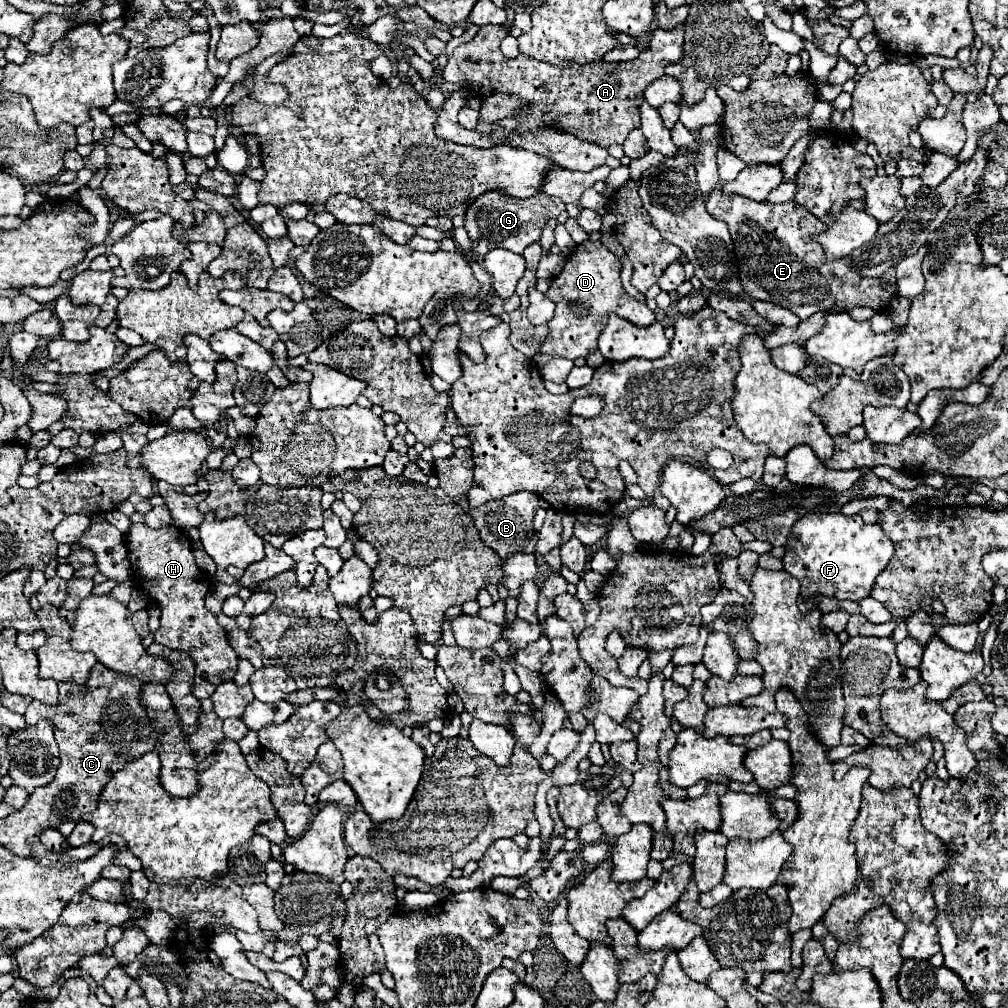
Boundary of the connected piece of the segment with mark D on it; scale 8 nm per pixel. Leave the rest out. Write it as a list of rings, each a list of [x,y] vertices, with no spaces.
[[[584,241],[580,245],[576,245],[576,251],[572,251],[566,259],[566,265],[564,269],[552,277],[550,281],[550,289],[548,289],[548,297],[556,303],[556,311],[554,311],[554,317],[548,321],[548,327],[550,327],[550,335],[546,337],[546,341],[542,343],[542,349],[540,353],[548,353],[552,357],[566,357],[566,359],[576,359],[576,357],[588,357],[590,353],[596,351],[596,343],[598,343],[598,335],[602,333],[604,325],[606,325],[606,317],[610,311],[616,311],[618,317],[634,323],[634,325],[640,325],[640,327],[646,327],[646,325],[652,325],[654,323],[654,313],[648,309],[646,303],[638,303],[636,299],[632,299],[624,287],[622,287],[622,281],[620,281],[620,259],[610,253],[600,241]]]

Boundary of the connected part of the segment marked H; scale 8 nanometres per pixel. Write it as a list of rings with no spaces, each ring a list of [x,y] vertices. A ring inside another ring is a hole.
[[[136,523],[126,533],[126,545],[129,560],[133,561],[134,583],[138,577],[138,587],[146,591],[162,611],[160,629],[154,633],[154,641],[170,649],[186,651],[196,665],[192,683],[194,697],[210,697],[220,683],[234,679],[238,655],[230,647],[224,629],[216,621],[216,615],[212,615],[204,607],[204,597],[206,589],[210,589],[210,581],[194,561],[192,541],[182,529],[176,529],[172,525],[150,529],[144,523]]]

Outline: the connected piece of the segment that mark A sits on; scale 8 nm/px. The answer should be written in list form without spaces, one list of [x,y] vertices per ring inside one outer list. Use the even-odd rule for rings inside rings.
[[[684,23],[676,25],[672,31],[656,29],[648,47],[644,47],[640,57],[634,61],[596,61],[592,65],[568,65],[564,69],[524,55],[506,59],[500,51],[500,41],[506,35],[508,27],[480,27],[478,35],[470,43],[458,45],[454,49],[448,65],[442,71],[442,79],[446,83],[466,83],[472,97],[478,99],[486,99],[498,91],[516,93],[526,99],[530,109],[524,115],[518,115],[522,125],[514,129],[516,133],[522,133],[524,129],[554,127],[600,147],[610,147],[614,143],[622,145],[628,133],[640,127],[640,105],[644,103],[644,89],[664,75],[664,67],[668,63],[678,63],[684,59]]]

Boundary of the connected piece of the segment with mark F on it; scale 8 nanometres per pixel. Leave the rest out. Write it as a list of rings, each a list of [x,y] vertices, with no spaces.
[[[806,513],[792,525],[784,549],[784,569],[800,581],[804,599],[818,593],[834,599],[860,601],[870,595],[876,577],[894,555],[894,545],[880,525],[866,525],[860,515],[846,517],[842,513]]]

